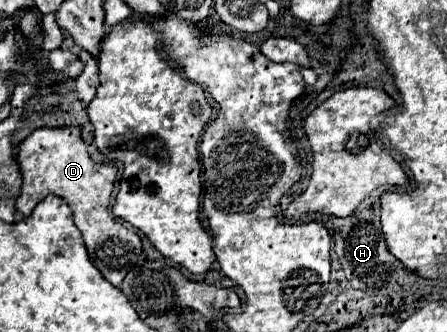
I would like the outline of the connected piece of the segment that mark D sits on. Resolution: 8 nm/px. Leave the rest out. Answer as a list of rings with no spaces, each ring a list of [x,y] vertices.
[[[40,128],[34,130],[18,148],[18,162],[22,172],[22,196],[16,202],[20,214],[30,216],[34,206],[48,194],[60,196],[74,212],[74,222],[82,232],[90,260],[104,278],[114,286],[120,286],[124,276],[136,266],[142,254],[142,242],[136,232],[124,228],[122,222],[110,216],[110,194],[116,182],[116,166],[96,164],[84,140],[80,138],[80,128]]]

